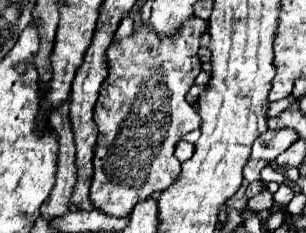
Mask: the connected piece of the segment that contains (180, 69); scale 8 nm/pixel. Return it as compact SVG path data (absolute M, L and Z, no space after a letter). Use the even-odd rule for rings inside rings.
M194 17L172 39L160 41L148 25L138 27L122 41L112 41L108 47L108 77L104 79L94 105L94 119L98 127L98 141L94 145L92 161L94 173L90 181L90 201L94 209L110 217L128 217L140 199L162 193L180 175L180 161L174 157L174 147L186 133L200 129L198 111L186 101L186 93L200 73L198 49L204 31L208 31L208 21Z

